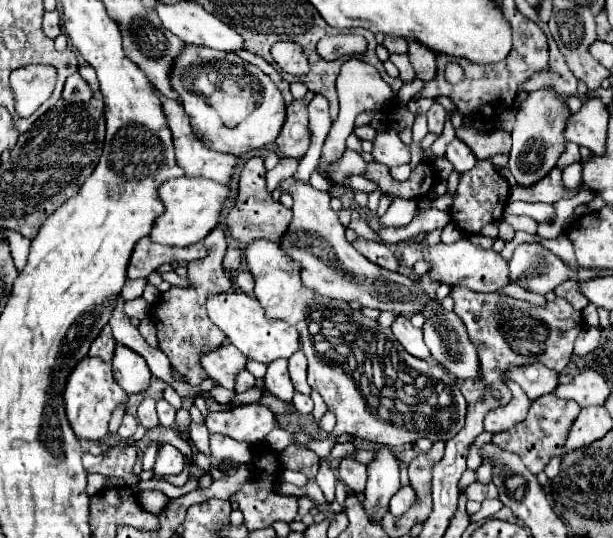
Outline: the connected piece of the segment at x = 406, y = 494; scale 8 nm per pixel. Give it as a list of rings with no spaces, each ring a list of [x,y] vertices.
[[[402,486],[390,500],[390,512],[400,516],[416,502],[416,492],[412,486]]]

